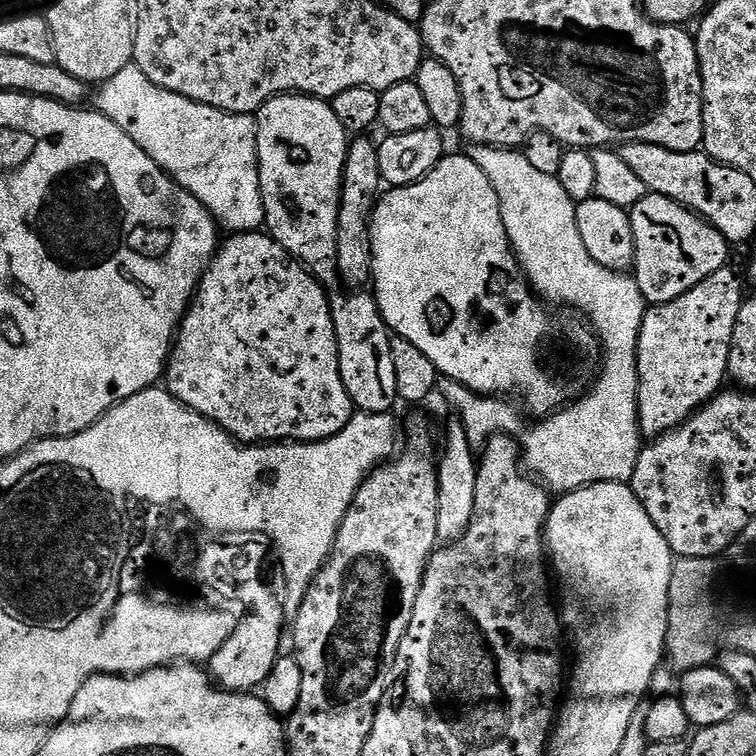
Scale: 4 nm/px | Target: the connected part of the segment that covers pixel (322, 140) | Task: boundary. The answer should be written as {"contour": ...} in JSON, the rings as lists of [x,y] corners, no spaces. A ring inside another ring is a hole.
{"contour":[[[271,96],[255,113],[254,119],[267,231],[325,289],[332,290],[338,284],[336,223],[349,134],[342,130],[331,103],[318,96]]]}

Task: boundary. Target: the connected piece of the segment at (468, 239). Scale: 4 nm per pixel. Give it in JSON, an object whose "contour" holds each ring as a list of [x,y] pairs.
{"contour":[[[467,154],[460,156],[445,155],[440,163],[434,166],[418,182],[407,184],[401,188],[389,187],[376,201],[376,209],[372,211],[372,283],[371,291],[380,307],[380,317],[388,324],[395,335],[406,338],[406,342],[418,346],[430,362],[434,362],[437,373],[443,379],[453,380],[454,383],[479,392],[482,396],[507,397],[507,392],[513,392],[524,403],[523,411],[529,412],[532,418],[543,418],[559,412],[569,404],[580,399],[592,387],[598,376],[598,369],[602,364],[602,349],[596,329],[588,323],[579,312],[567,307],[549,306],[543,299],[534,295],[534,289],[526,279],[520,263],[516,261],[516,253],[506,234],[506,226],[502,222],[498,194],[494,194],[494,186],[490,186],[490,178],[474,166],[474,162]]]}

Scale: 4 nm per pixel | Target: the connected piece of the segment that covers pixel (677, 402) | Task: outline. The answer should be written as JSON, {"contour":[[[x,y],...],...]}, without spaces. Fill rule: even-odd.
{"contour":[[[725,266],[714,270],[710,278],[702,278],[698,286],[686,290],[674,302],[649,307],[644,313],[642,330],[638,338],[638,414],[640,435],[655,438],[677,428],[694,415],[703,404],[708,403],[717,392],[725,387],[728,380],[728,359],[730,338],[734,338],[734,322],[738,322],[738,310],[744,304],[746,280]]]}

